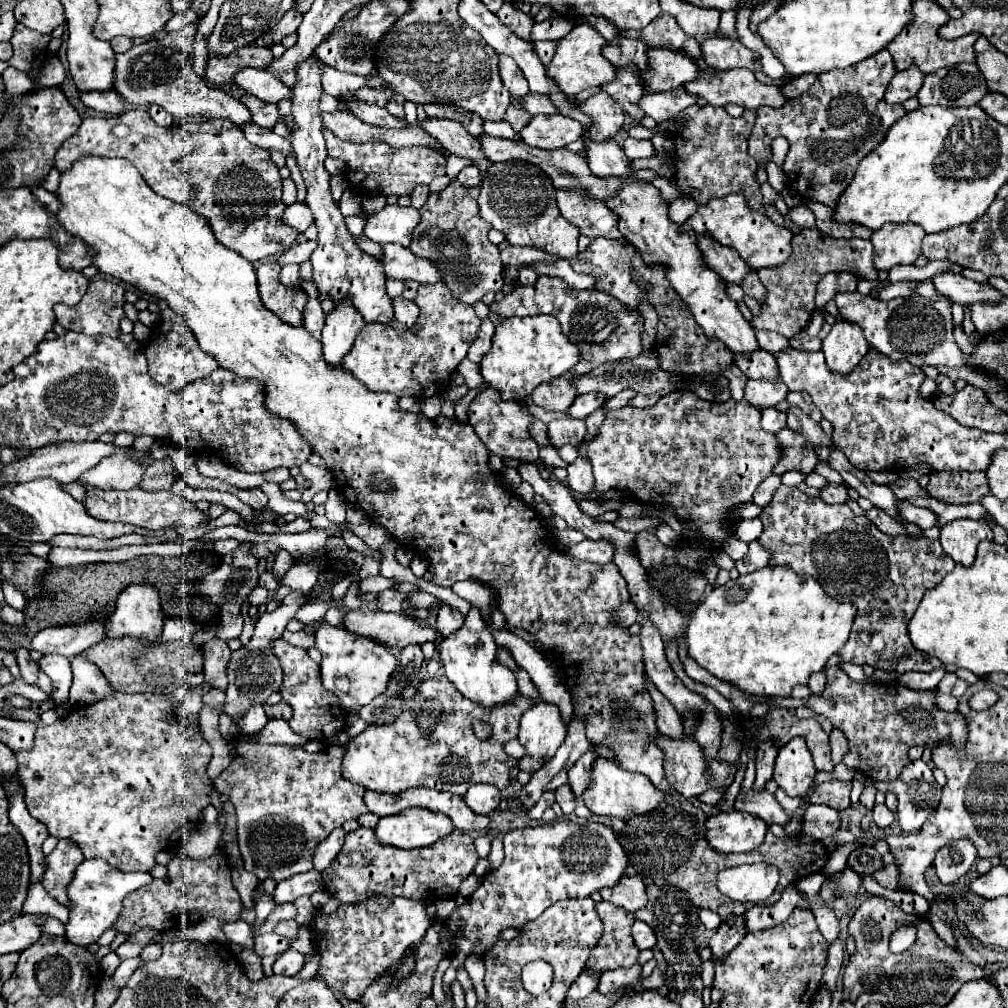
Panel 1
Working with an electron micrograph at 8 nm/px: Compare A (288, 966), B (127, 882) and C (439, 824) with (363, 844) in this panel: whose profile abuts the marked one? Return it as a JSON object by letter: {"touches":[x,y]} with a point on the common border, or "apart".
{"A":"apart","B":"apart","C":{"touches":[406,848]}}

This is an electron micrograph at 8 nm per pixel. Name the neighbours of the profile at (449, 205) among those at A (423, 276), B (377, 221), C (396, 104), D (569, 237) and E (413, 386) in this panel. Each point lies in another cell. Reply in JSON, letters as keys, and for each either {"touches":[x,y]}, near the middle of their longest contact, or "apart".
{"A":{"touches":[429,260]},"B":{"touches":[415,227]},"C":"apart","D":{"touches":[479,209]},"E":{"touches":[453,295]}}

